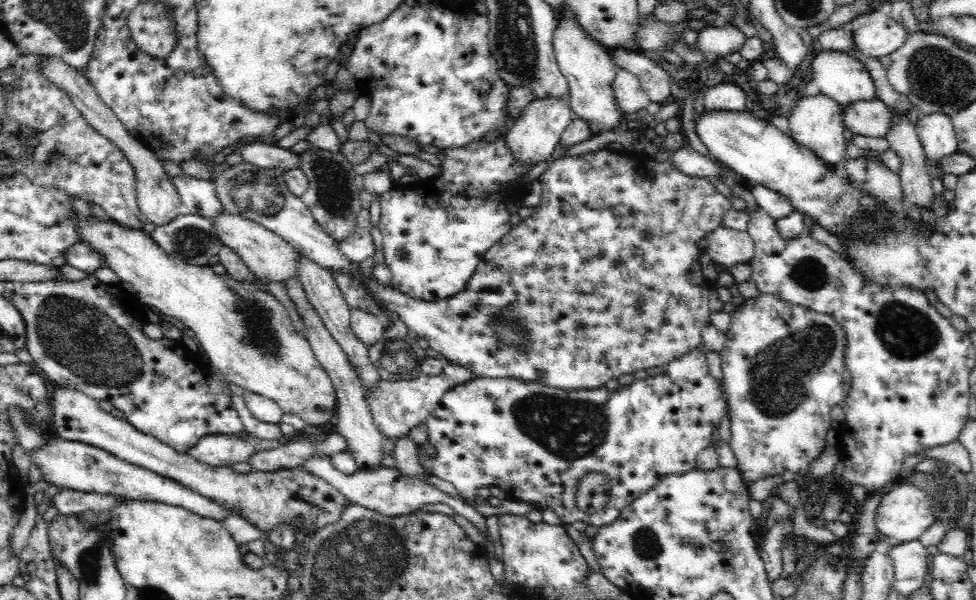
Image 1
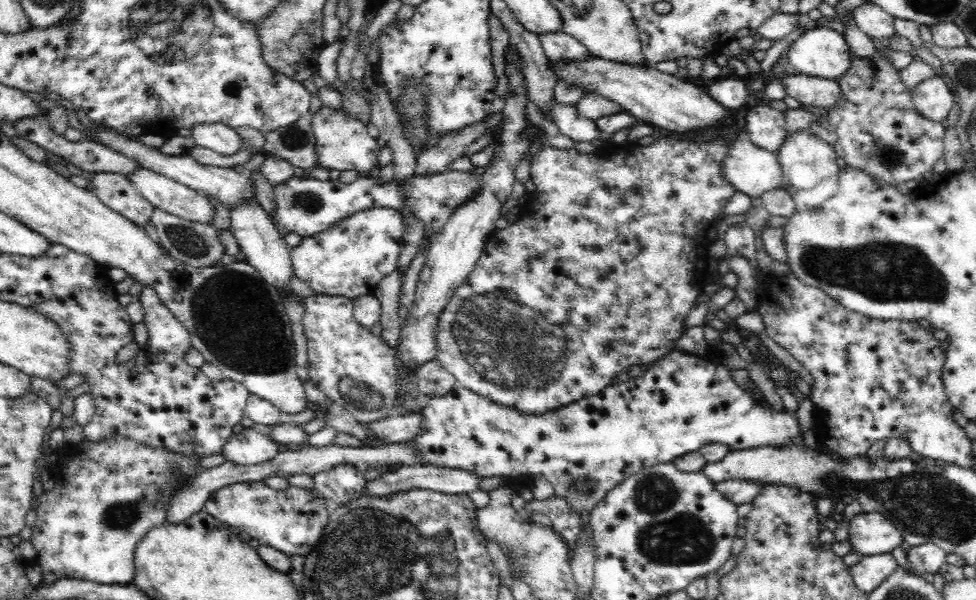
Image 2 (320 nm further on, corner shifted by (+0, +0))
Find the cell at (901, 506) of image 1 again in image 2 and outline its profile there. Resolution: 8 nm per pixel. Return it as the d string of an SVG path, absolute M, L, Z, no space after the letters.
M860 513L850 520L852 551L860 557L888 554L903 542L903 535L880 514Z

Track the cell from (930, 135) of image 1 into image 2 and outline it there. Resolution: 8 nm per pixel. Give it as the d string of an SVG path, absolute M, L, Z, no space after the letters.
M938 75L922 80L909 90L916 110L924 118L941 122L948 116L952 108L952 94Z

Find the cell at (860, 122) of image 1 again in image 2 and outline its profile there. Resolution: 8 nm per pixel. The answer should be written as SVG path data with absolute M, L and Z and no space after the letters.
M792 74L782 81L786 95L792 96L801 104L810 104L818 108L828 108L842 100L840 87L834 80L808 77L806 74Z

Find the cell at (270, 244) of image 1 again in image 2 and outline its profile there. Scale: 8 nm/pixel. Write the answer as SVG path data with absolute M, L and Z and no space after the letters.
M142 166L122 175L148 202L166 212L204 223L210 223L214 216L214 207L206 197L177 180Z

